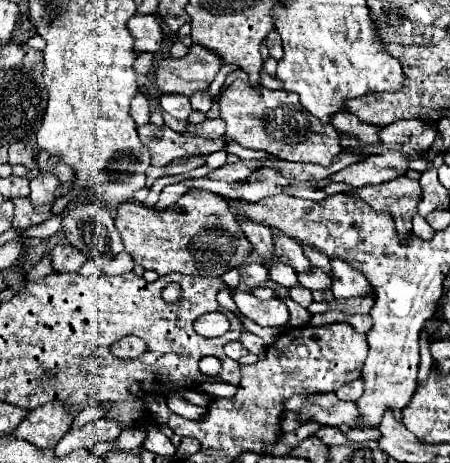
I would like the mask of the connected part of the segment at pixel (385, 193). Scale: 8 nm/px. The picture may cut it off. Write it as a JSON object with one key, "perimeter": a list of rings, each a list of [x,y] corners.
{"perimeter":[[[408,176],[394,178],[392,182],[382,182],[376,186],[362,186],[352,190],[354,196],[360,196],[378,212],[390,212],[396,220],[396,230],[400,238],[406,238],[412,232],[412,216],[418,210],[420,202],[420,182]]]}

